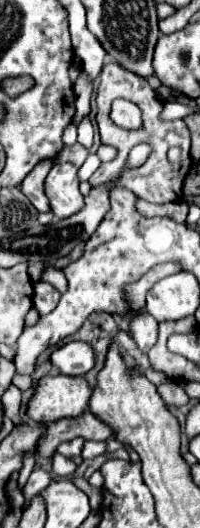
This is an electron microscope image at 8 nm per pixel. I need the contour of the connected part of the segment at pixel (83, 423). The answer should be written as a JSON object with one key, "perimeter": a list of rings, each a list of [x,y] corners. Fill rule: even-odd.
{"perimeter":[[[84,411],[78,417],[64,417],[58,419],[56,423],[52,423],[46,429],[46,443],[42,443],[42,447],[38,447],[38,455],[46,455],[52,457],[56,445],[64,443],[66,439],[74,439],[74,437],[84,437],[84,439],[108,439],[114,431],[102,423],[96,415],[92,415],[90,411]]]}

